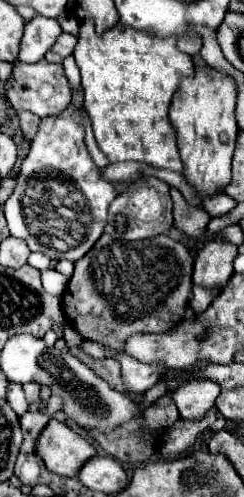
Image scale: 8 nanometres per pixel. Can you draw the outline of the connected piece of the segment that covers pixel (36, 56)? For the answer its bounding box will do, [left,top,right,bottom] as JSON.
[19,16,61,62]

